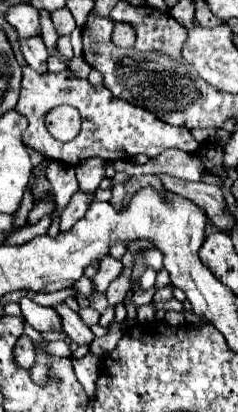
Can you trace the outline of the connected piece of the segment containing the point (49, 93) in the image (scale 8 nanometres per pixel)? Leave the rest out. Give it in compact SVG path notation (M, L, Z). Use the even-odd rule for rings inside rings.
M22 66L22 74L24 74L24 78L22 78L22 90L20 90L20 100L16 104L16 110L28 118L28 130L24 132L24 144L52 160L76 166L78 162L82 162L90 156L98 156L98 158L104 158L106 162L114 162L120 158L130 160L136 154L146 154L148 158L156 158L166 148L180 148L190 154L198 152L198 148L200 148L200 144L192 138L188 128L170 126L170 124L158 120L152 112L132 106L126 100L114 98L108 92L108 88L104 88L104 86L96 88L88 80L76 78L70 70L64 70L58 74L48 72L46 76L38 76L30 66ZM62 104L70 104L70 106L78 108L80 118L82 118L82 130L70 144L60 144L58 140L54 140L48 134L48 128L42 120L48 110L62 106Z

